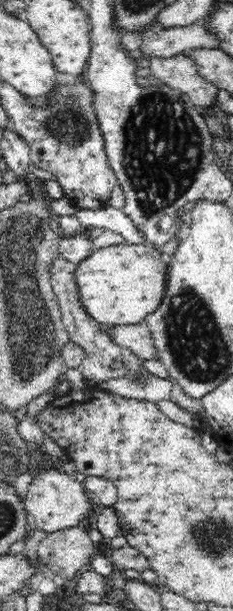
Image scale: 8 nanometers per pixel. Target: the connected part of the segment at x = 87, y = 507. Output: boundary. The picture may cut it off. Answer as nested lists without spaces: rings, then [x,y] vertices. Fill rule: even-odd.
[[[56,470],[39,472],[28,485],[23,507],[29,513],[28,520],[33,528],[46,531],[48,534],[73,525],[82,525],[92,513],[89,497],[83,493],[80,484],[73,476],[59,473]]]

